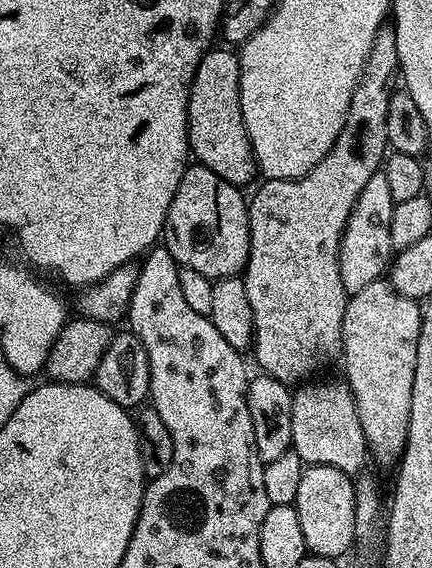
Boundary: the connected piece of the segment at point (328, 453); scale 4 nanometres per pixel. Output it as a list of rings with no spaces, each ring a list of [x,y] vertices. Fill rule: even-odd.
[[[342,381],[339,382],[304,385],[299,388],[301,390],[294,391],[291,399],[293,404],[291,444],[293,451],[302,459],[304,465],[336,467],[339,471],[354,477],[366,467],[365,460],[368,461],[369,451],[350,387]]]

